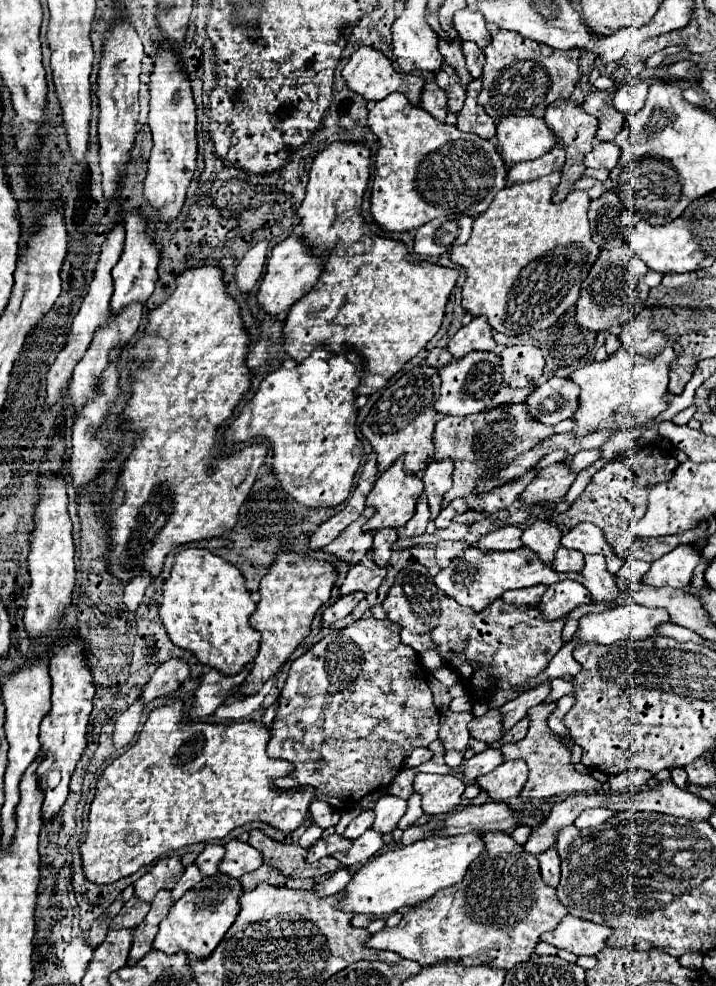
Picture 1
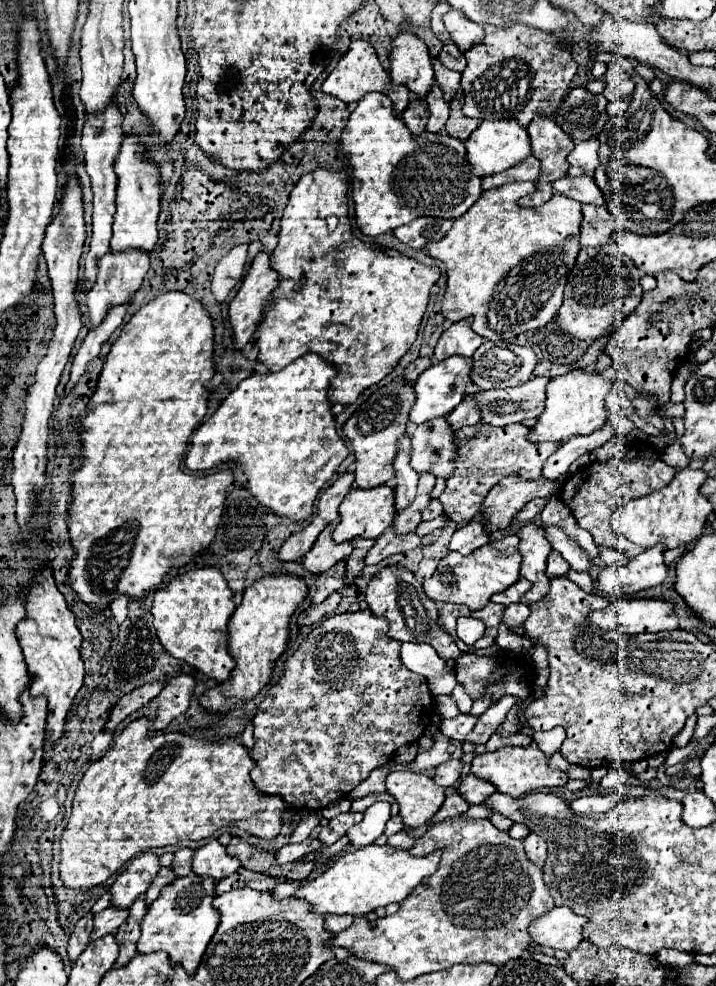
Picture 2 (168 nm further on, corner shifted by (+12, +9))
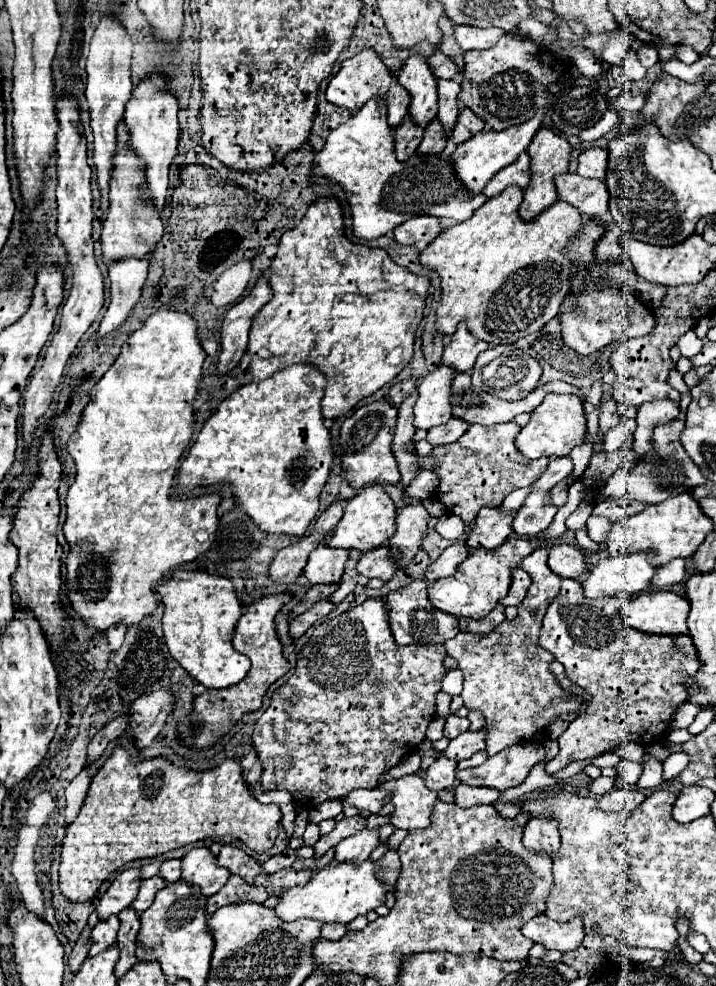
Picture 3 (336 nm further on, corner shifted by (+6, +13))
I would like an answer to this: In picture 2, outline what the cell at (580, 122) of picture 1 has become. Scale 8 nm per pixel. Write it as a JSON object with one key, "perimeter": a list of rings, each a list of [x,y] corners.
{"perimeter":[[[536,116],[528,126],[528,134],[532,140],[532,152],[542,162],[542,172],[538,176],[536,192],[520,198],[520,204],[542,206],[554,194],[552,182],[564,178],[570,168],[566,156],[572,152],[574,140],[550,116]]]}

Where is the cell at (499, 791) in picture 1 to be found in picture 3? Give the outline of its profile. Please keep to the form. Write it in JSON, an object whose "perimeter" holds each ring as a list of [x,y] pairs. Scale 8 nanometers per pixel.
{"perimeter":[[[460,784],[454,790],[454,804],[460,808],[472,808],[478,804],[494,804],[498,798],[500,798],[500,792],[492,788],[470,788]]]}

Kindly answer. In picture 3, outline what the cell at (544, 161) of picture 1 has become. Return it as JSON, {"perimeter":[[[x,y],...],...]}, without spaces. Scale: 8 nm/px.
{"perimeter":[[[522,152],[514,164],[506,166],[494,174],[494,178],[482,190],[482,194],[486,198],[494,198],[508,186],[518,186],[518,188],[526,190],[528,182],[530,182],[530,156],[526,152]]]}

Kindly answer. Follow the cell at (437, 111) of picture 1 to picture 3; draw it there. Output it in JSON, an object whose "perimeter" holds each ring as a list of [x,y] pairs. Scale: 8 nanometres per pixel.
{"perimeter":[[[406,116],[404,122],[398,126],[398,130],[394,130],[394,152],[396,152],[396,160],[400,160],[400,162],[408,160],[416,152],[420,140],[422,140],[422,134],[424,134],[424,128],[414,126],[412,118]]]}

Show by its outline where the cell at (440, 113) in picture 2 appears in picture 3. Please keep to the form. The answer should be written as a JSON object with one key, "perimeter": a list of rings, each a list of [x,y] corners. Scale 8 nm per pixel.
{"perimeter":[[[438,118],[436,120],[432,120],[428,126],[426,126],[426,130],[424,130],[424,138],[422,138],[422,142],[420,142],[420,146],[418,146],[418,154],[424,154],[424,156],[438,156],[442,150],[444,150],[444,146],[446,146],[446,136],[444,136],[444,132],[442,132],[442,124],[438,124]]]}

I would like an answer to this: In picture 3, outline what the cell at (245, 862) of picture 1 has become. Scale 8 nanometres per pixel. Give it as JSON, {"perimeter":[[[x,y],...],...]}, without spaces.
{"perimeter":[[[192,848],[182,858],[182,880],[198,886],[206,898],[216,894],[228,878],[230,872],[226,872],[226,868],[218,868],[216,858],[208,848]]]}

